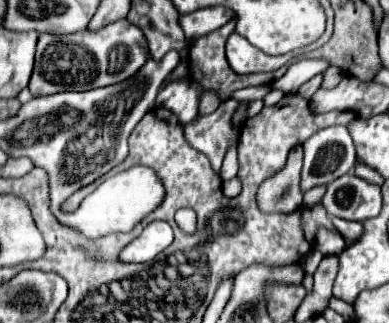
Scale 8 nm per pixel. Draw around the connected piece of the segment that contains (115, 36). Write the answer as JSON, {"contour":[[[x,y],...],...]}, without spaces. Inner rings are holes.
{"contour":[[[128,19],[100,29],[98,33],[72,33],[72,35],[46,35],[42,33],[36,49],[34,73],[28,89],[36,95],[52,95],[58,91],[90,91],[120,83],[142,69],[148,57],[148,45],[142,31]]]}

